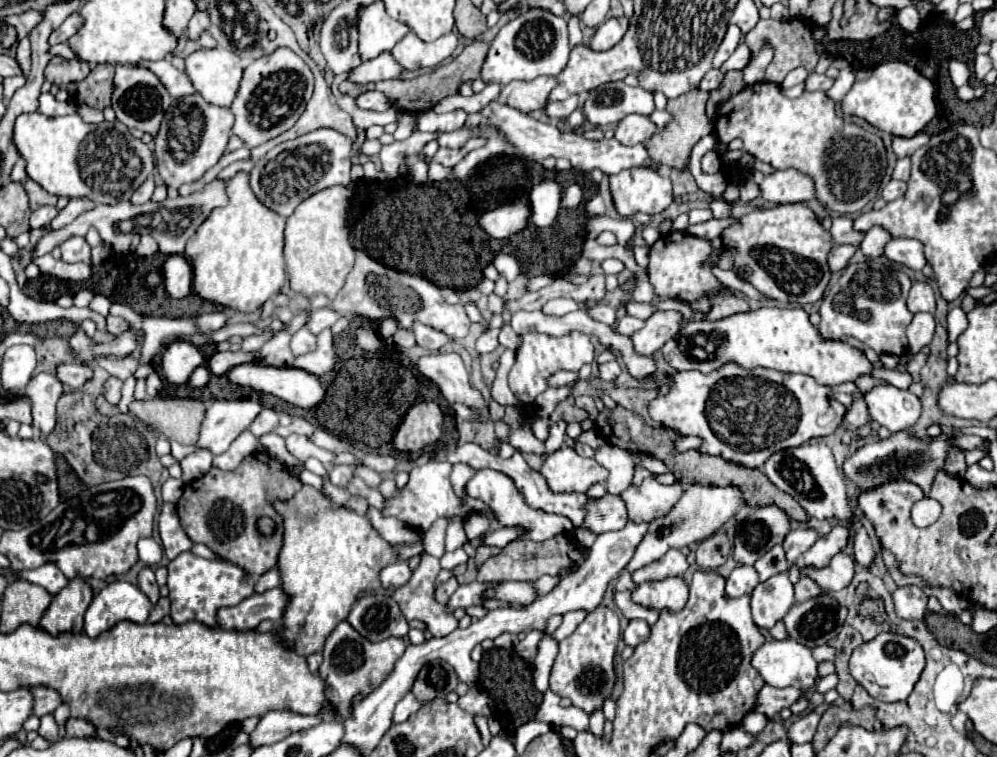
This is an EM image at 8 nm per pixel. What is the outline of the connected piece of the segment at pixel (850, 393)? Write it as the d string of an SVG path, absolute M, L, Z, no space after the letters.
M845 382L845 384L839 384L839 386L831 386L831 396L835 400L839 400L843 406L849 406L853 396L857 396L857 388L853 382Z

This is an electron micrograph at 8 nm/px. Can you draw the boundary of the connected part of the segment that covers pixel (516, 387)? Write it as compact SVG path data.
M527 332L521 336L521 346L517 348L515 364L509 372L509 388L517 396L517 400L531 404L541 392L549 388L547 378L557 370L579 372L583 364L593 362L593 344L591 338L583 332L569 332L565 336L549 336L541 332Z

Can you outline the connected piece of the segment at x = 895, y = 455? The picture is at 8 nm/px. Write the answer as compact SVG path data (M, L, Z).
M897 432L889 440L879 440L879 442L861 446L843 464L843 474L859 490L873 488L873 484L883 484L885 480L891 480L891 478L903 478L903 480L913 480L927 494L929 492L929 484L933 482L933 476L935 476L937 468L943 468L945 466L945 456L947 456L947 450L949 450L949 444L947 442L949 442L951 436L955 438L957 446L961 446L963 450L971 450L971 448L977 448L977 444L981 444L981 438L979 436L965 436L965 434L959 434L957 436L955 432L943 432L931 444L925 444L917 436L911 436L907 432Z

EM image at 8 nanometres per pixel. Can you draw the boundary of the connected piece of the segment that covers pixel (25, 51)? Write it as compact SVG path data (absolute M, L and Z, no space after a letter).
M25 36L23 40L19 40L17 44L17 62L21 64L23 72L29 74L29 66L31 66L31 48L29 48L29 36Z

